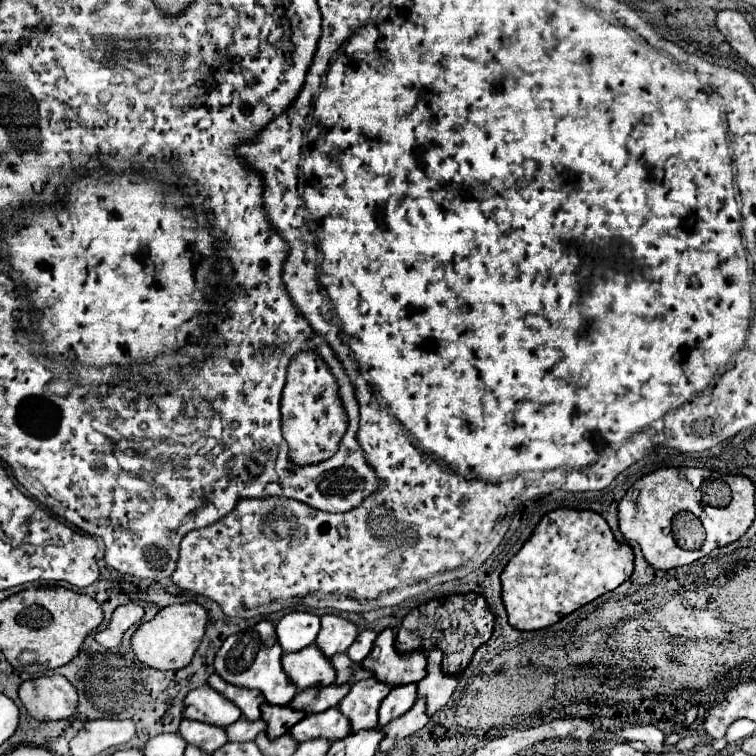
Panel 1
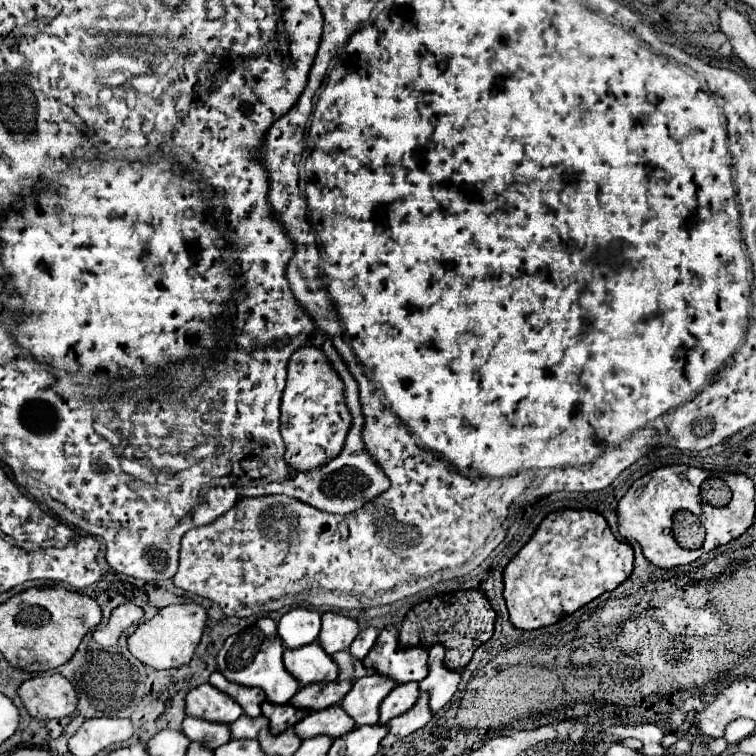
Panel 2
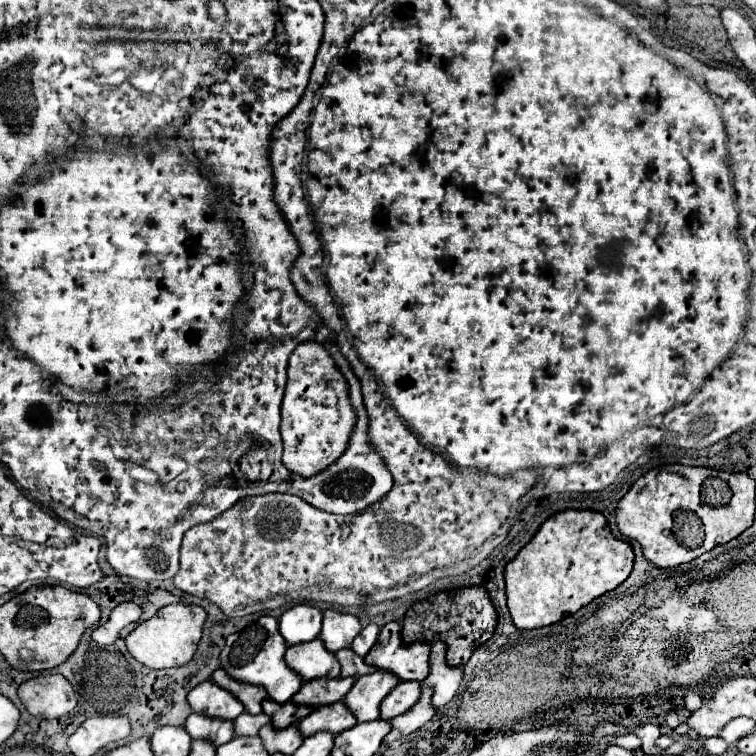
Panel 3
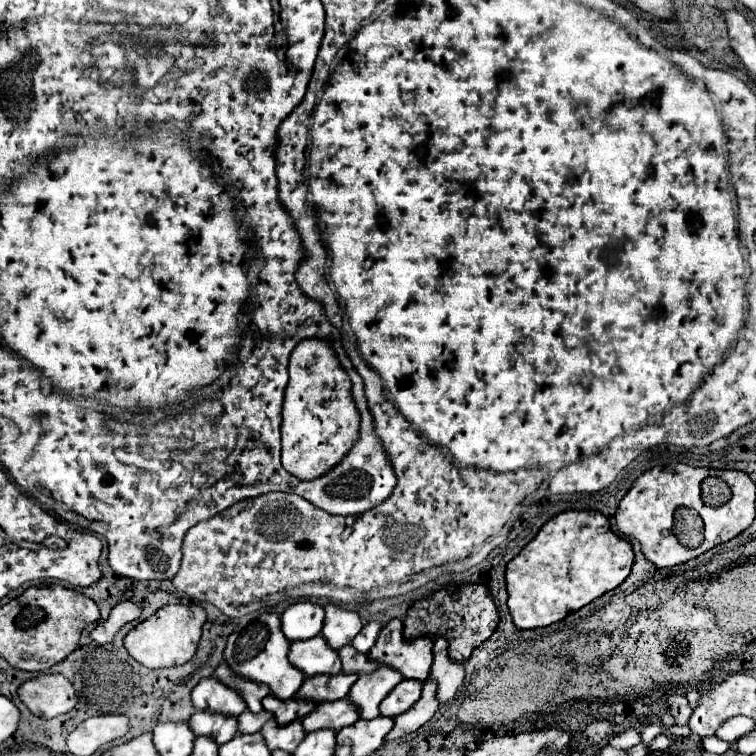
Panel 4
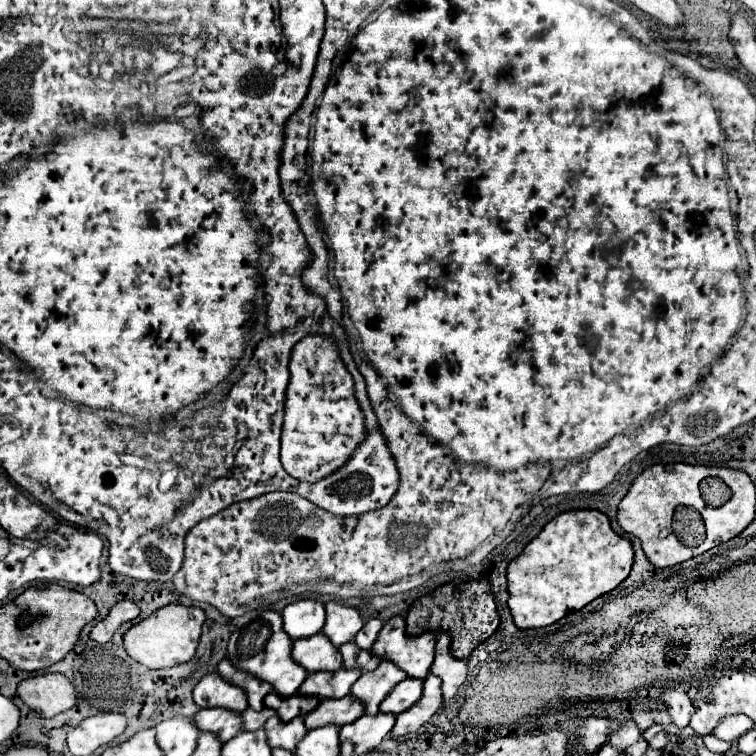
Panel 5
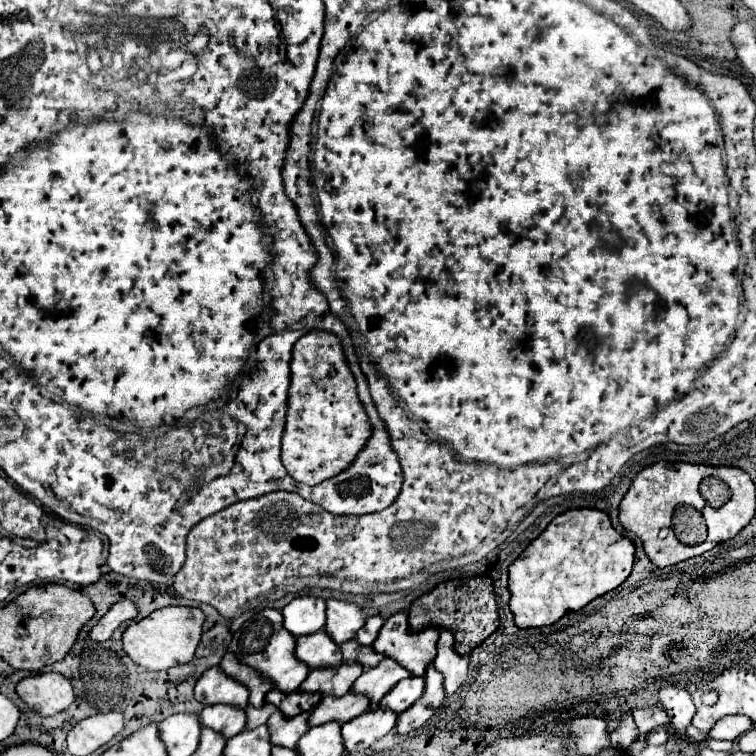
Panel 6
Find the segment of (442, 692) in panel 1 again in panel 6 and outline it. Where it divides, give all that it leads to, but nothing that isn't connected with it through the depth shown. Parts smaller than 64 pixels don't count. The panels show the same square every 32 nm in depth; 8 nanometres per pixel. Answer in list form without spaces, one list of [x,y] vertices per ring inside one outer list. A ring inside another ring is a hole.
[[[440,630],[440,638],[438,638],[438,654],[434,658],[434,668],[444,676],[444,692],[446,696],[452,696],[458,686],[466,680],[466,672],[468,672],[468,656],[458,656],[452,650],[452,642],[454,636],[448,630]]]

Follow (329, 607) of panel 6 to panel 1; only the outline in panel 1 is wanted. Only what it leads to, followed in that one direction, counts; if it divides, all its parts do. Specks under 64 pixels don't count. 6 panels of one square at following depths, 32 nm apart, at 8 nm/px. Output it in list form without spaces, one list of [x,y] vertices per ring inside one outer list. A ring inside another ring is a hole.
[[[326,614],[322,616],[322,628],[314,640],[314,644],[322,650],[326,658],[332,658],[334,654],[346,652],[350,644],[356,638],[356,626],[340,616]]]

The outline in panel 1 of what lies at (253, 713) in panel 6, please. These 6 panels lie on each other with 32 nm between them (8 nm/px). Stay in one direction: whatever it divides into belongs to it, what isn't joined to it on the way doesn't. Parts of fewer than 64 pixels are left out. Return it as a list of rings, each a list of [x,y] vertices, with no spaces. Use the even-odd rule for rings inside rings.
[[[236,720],[236,724],[230,724],[226,728],[228,742],[250,742],[264,730],[264,720],[256,720],[248,724],[246,720]]]

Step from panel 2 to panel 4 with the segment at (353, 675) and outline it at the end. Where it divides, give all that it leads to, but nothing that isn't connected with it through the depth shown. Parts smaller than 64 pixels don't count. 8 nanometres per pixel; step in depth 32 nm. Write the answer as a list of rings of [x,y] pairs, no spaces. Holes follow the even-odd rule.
[[[344,646],[338,650],[342,660],[342,674],[368,674],[378,668],[378,664],[368,664],[366,656],[360,656],[352,646]]]

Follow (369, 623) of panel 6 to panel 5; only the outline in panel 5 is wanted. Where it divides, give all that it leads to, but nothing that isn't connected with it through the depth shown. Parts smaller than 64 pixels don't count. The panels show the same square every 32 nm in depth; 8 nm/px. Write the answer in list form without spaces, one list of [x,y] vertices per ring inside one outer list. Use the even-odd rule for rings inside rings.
[[[376,618],[368,620],[368,622],[364,624],[364,628],[356,634],[354,644],[356,644],[360,650],[370,650],[372,644],[374,644],[374,640],[376,640],[376,636],[378,636],[378,632],[380,632],[380,628],[382,628],[382,622],[380,622],[380,620],[376,620]]]

